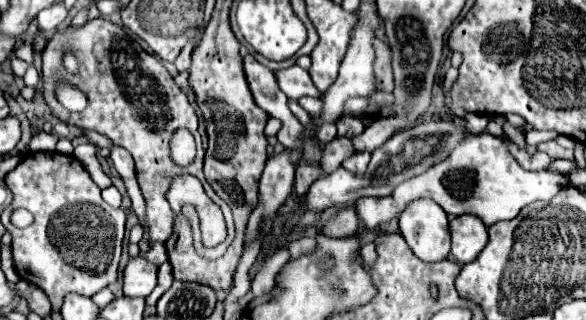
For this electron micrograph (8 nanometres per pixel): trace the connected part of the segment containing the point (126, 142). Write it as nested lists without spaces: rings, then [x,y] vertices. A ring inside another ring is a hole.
[[[94,19],[88,21],[84,27],[72,31],[70,27],[62,33],[56,33],[54,39],[48,43],[44,57],[42,57],[44,65],[42,65],[42,81],[44,81],[44,99],[52,111],[52,115],[58,121],[64,121],[68,125],[74,125],[78,129],[88,129],[88,131],[98,131],[104,133],[106,137],[110,137],[116,145],[128,149],[136,161],[136,177],[140,183],[140,191],[146,199],[146,215],[148,215],[148,227],[150,227],[150,237],[152,241],[166,241],[172,233],[172,225],[174,225],[174,213],[164,197],[166,191],[166,177],[168,175],[178,175],[178,173],[190,173],[194,177],[200,177],[200,183],[204,185],[206,193],[210,195],[210,199],[220,205],[220,209],[224,211],[226,217],[226,225],[228,225],[228,237],[224,243],[216,245],[216,247],[204,247],[202,239],[200,239],[200,219],[192,205],[184,205],[182,213],[190,219],[192,223],[192,233],[194,233],[194,247],[202,257],[214,259],[220,257],[228,245],[234,239],[234,223],[232,223],[232,213],[230,207],[214,193],[214,189],[206,183],[206,177],[202,173],[202,163],[204,163],[204,149],[200,143],[200,133],[198,133],[198,117],[196,111],[192,109],[192,105],[188,103],[186,93],[174,83],[172,75],[168,73],[168,69],[160,63],[160,59],[156,59],[154,55],[146,53],[134,39],[130,39],[130,35],[126,35],[126,31],[106,19]],[[72,49],[80,69],[76,75],[66,73],[66,69],[62,67],[62,55]],[[58,83],[68,83],[74,85],[76,89],[84,91],[84,95],[88,97],[88,107],[80,113],[72,113],[68,109],[64,109],[60,105],[60,101],[56,99],[56,85]],[[138,107],[160,107],[162,115],[166,117],[164,123],[160,121],[142,121],[138,119]],[[176,129],[188,129],[194,139],[198,139],[198,153],[194,157],[194,161],[186,167],[174,163],[174,159],[170,157],[170,139],[174,135]]]

